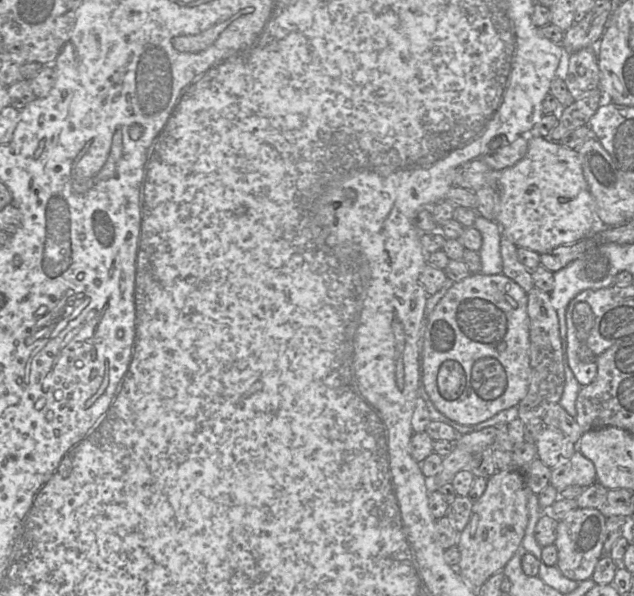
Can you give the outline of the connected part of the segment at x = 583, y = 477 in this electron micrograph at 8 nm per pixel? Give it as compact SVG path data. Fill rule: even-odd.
M578 449L567 462L551 470L550 485L558 492L569 486L587 488L596 481L593 462L583 456Z

